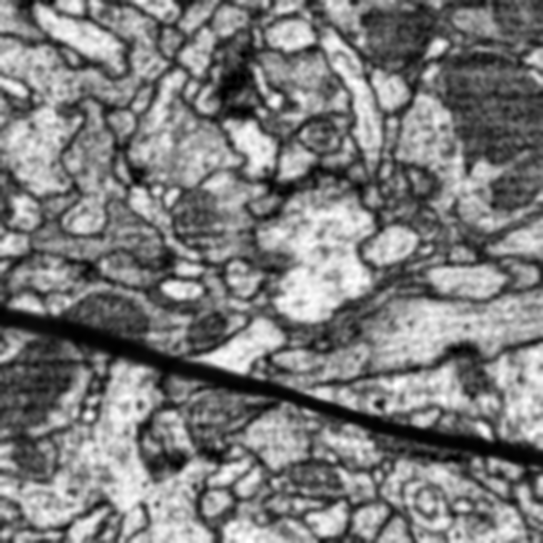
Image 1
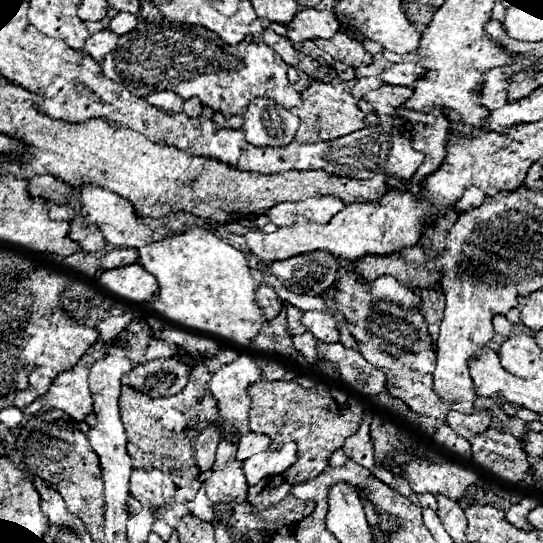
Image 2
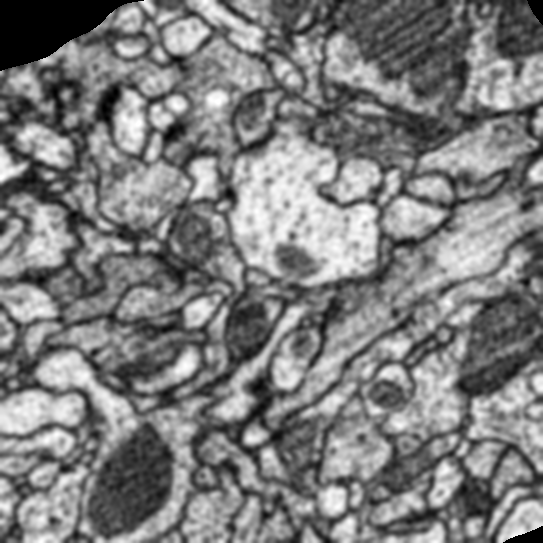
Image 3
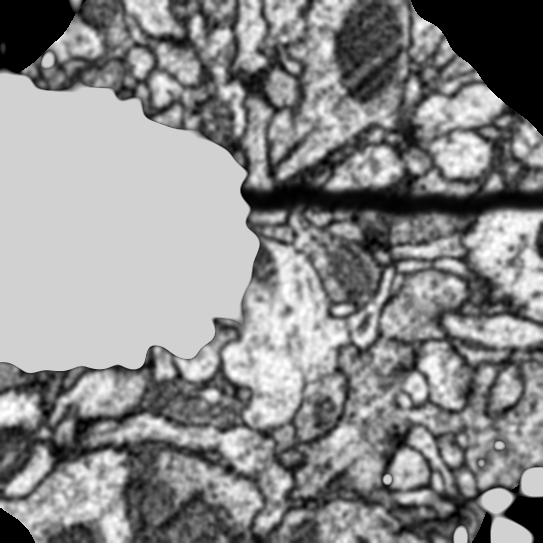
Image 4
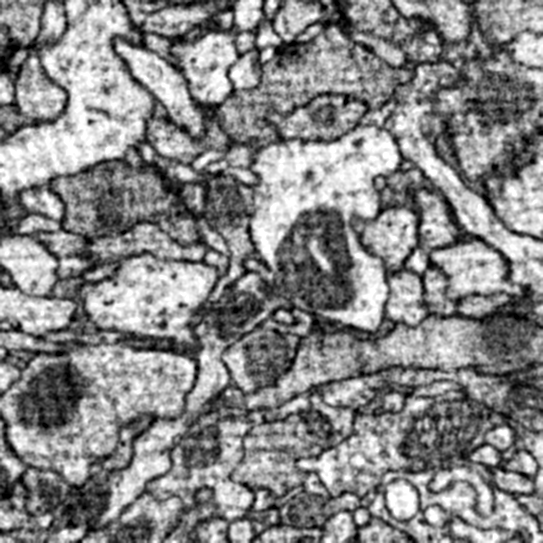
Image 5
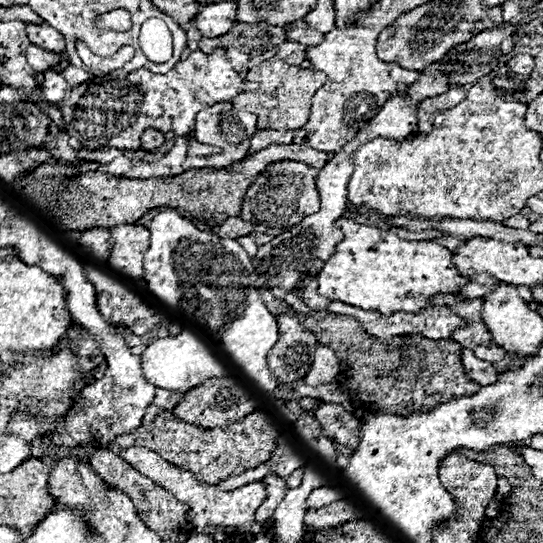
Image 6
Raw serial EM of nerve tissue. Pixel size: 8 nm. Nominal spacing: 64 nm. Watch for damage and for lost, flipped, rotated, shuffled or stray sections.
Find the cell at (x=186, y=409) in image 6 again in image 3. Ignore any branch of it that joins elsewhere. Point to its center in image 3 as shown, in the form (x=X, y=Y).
(x=253, y=122)

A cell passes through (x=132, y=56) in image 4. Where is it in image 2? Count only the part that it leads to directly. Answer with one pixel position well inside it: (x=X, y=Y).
(x=402, y=72)

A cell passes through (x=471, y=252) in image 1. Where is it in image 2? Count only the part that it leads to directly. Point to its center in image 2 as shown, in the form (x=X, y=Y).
(x=91, y=238)

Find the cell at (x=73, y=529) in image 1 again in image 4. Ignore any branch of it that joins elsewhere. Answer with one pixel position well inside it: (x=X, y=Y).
(x=250, y=29)

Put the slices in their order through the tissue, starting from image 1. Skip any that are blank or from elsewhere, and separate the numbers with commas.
1, 2, 3, 4, 5, 6

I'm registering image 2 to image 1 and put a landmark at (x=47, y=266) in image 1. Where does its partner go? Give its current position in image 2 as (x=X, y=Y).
(x=422, y=403)

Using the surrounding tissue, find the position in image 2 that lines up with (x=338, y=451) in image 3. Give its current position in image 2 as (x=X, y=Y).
(x=340, y=124)

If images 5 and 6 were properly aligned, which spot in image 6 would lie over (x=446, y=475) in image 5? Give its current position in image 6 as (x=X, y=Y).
(x=112, y=59)

